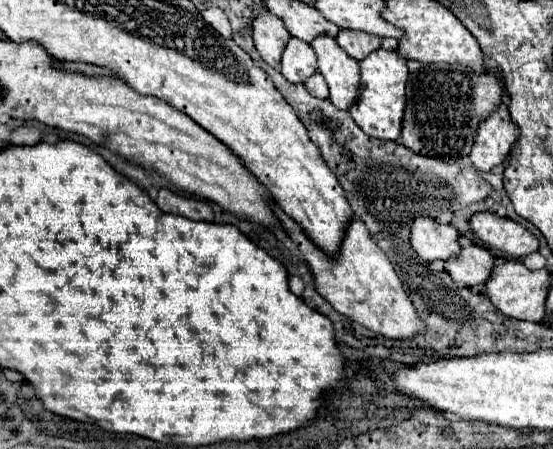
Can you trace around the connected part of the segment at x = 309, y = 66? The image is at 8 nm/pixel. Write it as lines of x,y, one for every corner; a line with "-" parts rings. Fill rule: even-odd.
290,37
290,41
284,47
280,71
290,83
302,83
310,75
316,73
316,55
312,55
312,47
296,37

